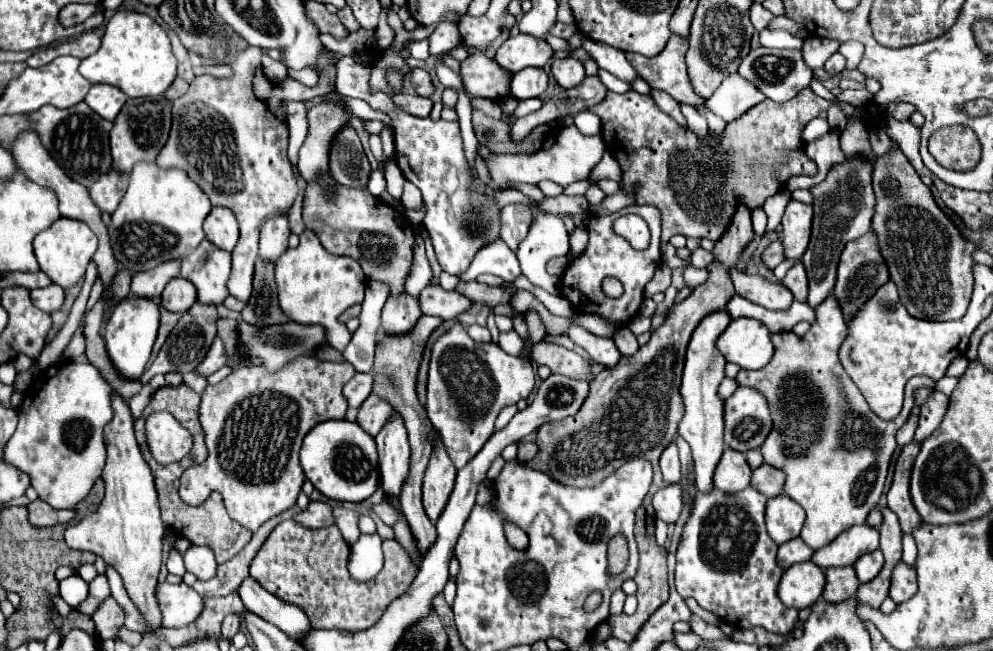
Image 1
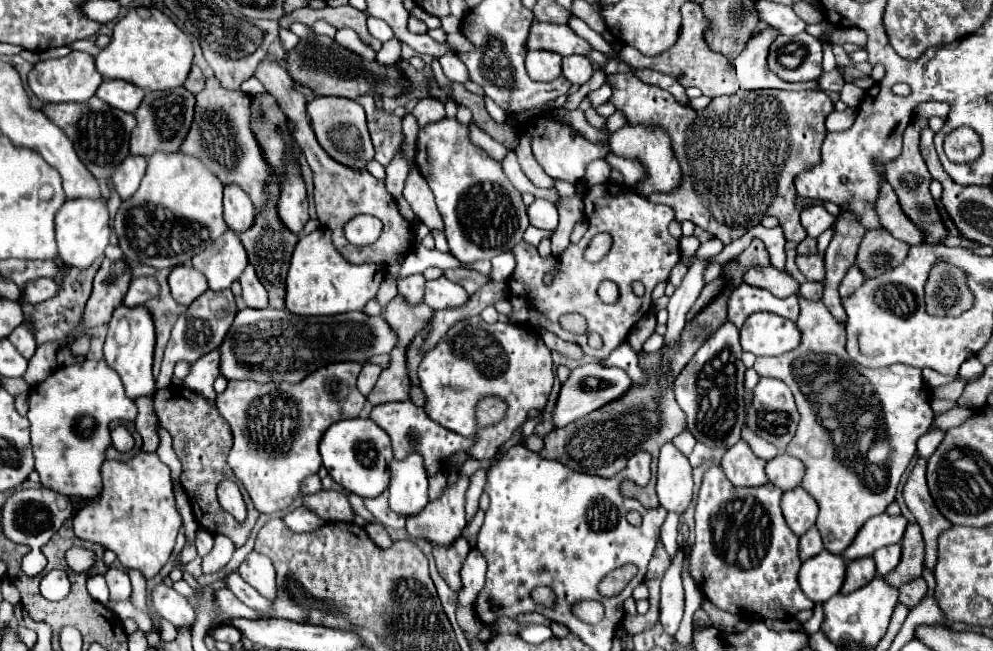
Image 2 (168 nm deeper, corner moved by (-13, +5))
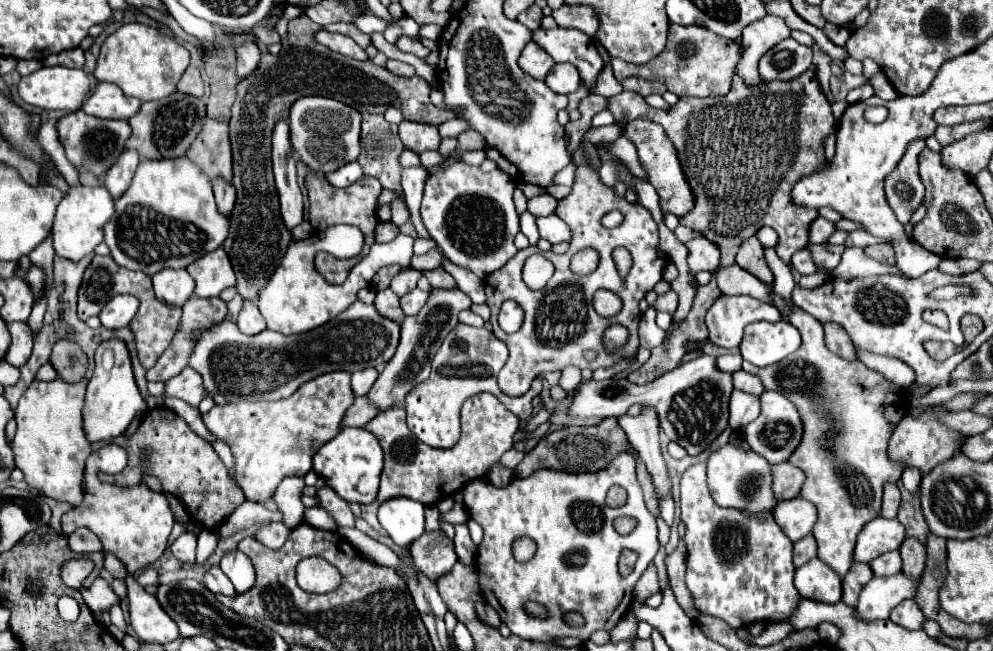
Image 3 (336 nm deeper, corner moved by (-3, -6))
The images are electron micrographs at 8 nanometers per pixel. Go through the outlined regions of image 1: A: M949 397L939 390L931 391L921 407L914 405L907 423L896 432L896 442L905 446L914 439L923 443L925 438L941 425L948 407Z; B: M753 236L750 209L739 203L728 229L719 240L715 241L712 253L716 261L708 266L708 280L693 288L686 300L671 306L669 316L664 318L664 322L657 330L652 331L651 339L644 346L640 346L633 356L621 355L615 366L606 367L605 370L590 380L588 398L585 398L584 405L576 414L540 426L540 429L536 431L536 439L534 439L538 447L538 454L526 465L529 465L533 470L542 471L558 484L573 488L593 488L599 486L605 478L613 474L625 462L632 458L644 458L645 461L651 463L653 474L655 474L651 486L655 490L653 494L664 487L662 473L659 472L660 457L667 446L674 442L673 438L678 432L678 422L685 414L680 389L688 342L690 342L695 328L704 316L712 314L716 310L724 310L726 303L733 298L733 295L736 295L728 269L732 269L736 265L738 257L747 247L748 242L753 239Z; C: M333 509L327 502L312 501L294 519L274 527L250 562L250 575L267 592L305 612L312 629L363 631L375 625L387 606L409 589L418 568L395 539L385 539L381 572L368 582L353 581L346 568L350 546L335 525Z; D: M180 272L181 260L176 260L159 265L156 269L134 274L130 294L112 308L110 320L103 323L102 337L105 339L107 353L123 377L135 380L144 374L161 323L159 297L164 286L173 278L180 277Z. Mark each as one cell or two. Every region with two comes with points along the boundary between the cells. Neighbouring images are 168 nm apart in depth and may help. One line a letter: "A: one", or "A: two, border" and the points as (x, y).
A: two, border (920, 407), (917, 413), (914, 438)
B: one
C: two, border (293, 520), (310, 528), (334, 525)
D: two, border (130, 294), (153, 297), (158, 300)

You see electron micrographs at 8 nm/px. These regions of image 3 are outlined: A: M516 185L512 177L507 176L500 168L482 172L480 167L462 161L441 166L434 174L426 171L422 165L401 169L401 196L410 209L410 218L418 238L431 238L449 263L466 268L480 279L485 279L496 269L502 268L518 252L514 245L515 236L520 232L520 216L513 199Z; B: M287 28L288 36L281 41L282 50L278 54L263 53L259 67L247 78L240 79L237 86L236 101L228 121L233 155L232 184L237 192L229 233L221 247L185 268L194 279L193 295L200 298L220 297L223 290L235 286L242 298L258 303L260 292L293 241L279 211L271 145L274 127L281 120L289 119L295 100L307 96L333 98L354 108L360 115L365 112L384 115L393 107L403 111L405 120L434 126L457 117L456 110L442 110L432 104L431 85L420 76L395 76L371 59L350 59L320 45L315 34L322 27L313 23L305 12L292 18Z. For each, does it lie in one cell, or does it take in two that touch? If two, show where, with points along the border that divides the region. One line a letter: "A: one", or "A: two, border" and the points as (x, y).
A: two, border (429, 173), (422, 188), (419, 214), (424, 229), (431, 237)
B: two, border (221, 247), (231, 263), (231, 268), (235, 275), (235, 285)

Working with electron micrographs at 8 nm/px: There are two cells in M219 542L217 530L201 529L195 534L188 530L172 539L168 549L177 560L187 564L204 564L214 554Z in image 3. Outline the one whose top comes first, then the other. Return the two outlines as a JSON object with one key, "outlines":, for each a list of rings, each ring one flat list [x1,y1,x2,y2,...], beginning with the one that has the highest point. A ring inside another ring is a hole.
{"outlines":[[[201,529,197,534,197,552,195,564,204,564,214,554,219,542,217,530]],[[188,530,181,533,180,536,172,539,168,549,176,556,177,560,187,564,195,564,197,552,197,534]]]}

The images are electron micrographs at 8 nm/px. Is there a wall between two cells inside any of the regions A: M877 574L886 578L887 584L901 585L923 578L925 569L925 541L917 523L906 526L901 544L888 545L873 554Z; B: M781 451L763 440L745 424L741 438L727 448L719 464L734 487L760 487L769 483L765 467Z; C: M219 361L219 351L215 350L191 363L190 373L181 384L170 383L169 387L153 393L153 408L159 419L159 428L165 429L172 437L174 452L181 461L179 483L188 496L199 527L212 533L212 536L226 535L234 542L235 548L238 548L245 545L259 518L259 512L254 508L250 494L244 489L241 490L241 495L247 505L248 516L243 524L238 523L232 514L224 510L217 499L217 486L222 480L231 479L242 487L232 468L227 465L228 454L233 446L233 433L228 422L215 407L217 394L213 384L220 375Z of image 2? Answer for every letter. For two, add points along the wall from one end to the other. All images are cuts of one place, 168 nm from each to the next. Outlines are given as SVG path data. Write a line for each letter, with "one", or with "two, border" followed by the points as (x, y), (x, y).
A: two, border (901, 544), (898, 564), (883, 576)
B: two, border (741, 437), (749, 448), (766, 462)
C: two, border (181, 384), (204, 396), (214, 405)

